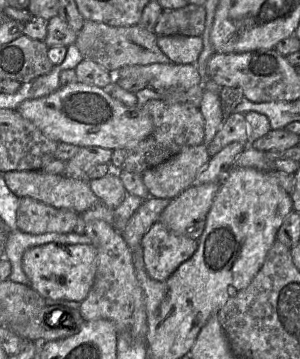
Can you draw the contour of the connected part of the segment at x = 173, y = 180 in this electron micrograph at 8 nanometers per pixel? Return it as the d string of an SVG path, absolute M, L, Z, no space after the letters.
M204 143L185 147L170 159L141 174L150 197L174 199L192 186L210 159Z

